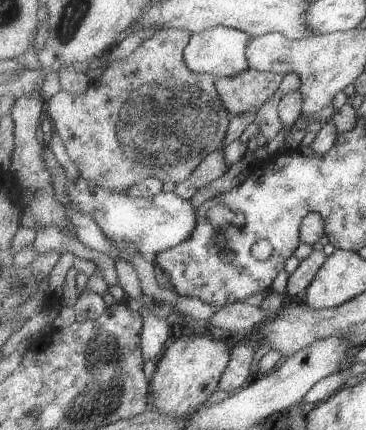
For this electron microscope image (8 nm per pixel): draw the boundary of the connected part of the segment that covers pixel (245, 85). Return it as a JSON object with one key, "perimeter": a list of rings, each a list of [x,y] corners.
{"perimeter":[[[248,69],[233,77],[215,77],[223,103],[233,115],[256,113],[283,84],[282,73]]]}

